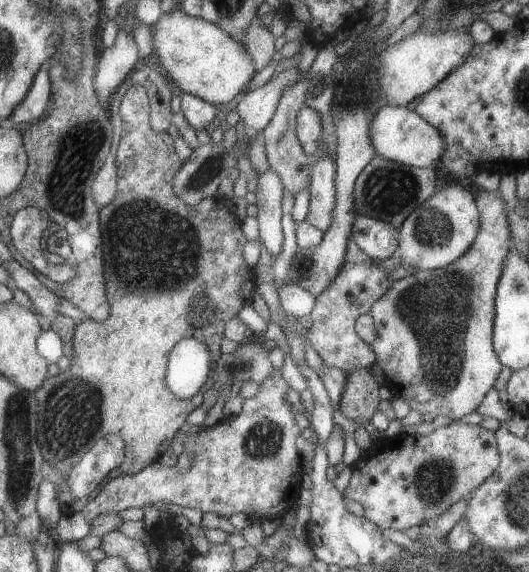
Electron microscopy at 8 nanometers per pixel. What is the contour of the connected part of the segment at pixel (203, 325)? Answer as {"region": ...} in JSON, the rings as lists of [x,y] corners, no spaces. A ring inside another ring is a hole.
{"region":[[[130,85],[128,91],[124,93],[119,104],[119,115],[121,116],[121,133],[119,139],[119,145],[116,149],[116,168],[119,169],[119,178],[116,183],[116,195],[115,199],[105,207],[99,208],[99,227],[102,237],[103,259],[104,259],[104,286],[106,287],[106,297],[108,297],[108,305],[110,305],[110,315],[103,321],[91,321],[84,319],[82,323],[75,325],[74,335],[72,337],[72,359],[69,359],[69,367],[66,371],[60,371],[58,375],[51,379],[44,380],[40,387],[36,389],[34,393],[34,399],[38,403],[38,413],[36,419],[36,441],[38,441],[38,448],[42,455],[43,461],[50,463],[50,466],[54,471],[60,475],[60,483],[57,488],[57,501],[60,504],[67,505],[73,512],[79,511],[80,507],[86,503],[86,499],[75,499],[72,497],[72,493],[68,490],[67,479],[70,469],[80,461],[80,459],[90,450],[90,447],[94,446],[94,443],[108,435],[108,433],[116,433],[126,447],[126,453],[124,453],[123,463],[117,469],[110,471],[108,478],[121,477],[122,475],[134,475],[138,471],[142,471],[144,467],[150,466],[150,463],[156,462],[160,456],[158,447],[175,437],[178,429],[185,423],[186,415],[193,411],[194,408],[198,408],[202,404],[202,391],[205,388],[202,385],[202,389],[198,389],[198,395],[189,397],[188,399],[179,399],[176,395],[172,395],[168,391],[165,382],[165,372],[168,351],[172,349],[172,345],[182,339],[182,337],[196,339],[200,343],[204,343],[206,349],[210,353],[210,359],[212,363],[217,361],[218,355],[221,355],[219,351],[219,342],[223,337],[224,323],[230,319],[230,317],[237,317],[242,305],[244,303],[251,303],[252,293],[255,291],[255,273],[254,269],[250,269],[242,257],[243,247],[245,247],[246,241],[250,235],[246,234],[243,230],[243,224],[240,219],[236,218],[236,215],[232,215],[228,209],[226,209],[226,198],[215,195],[213,198],[202,199],[200,203],[196,203],[196,206],[188,206],[184,201],[180,201],[178,197],[170,190],[170,186],[174,181],[174,175],[180,171],[180,165],[182,161],[177,157],[174,150],[174,141],[170,135],[165,131],[160,133],[155,132],[149,125],[149,113],[150,104],[148,104],[148,97],[144,90],[144,87],[140,85]]]}

